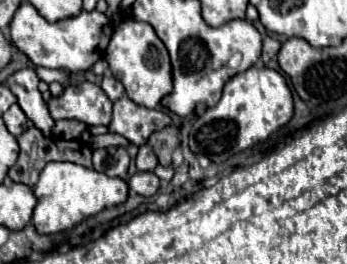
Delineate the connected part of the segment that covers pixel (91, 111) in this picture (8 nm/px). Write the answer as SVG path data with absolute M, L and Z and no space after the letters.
M83 81L79 85L67 85L61 95L47 101L53 119L77 119L85 125L109 125L111 101L101 87Z

